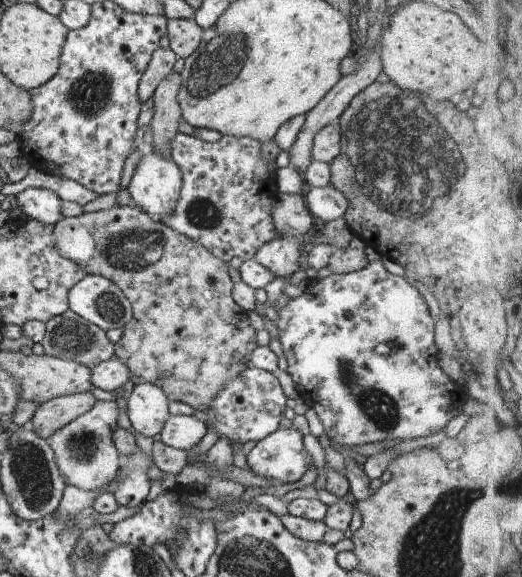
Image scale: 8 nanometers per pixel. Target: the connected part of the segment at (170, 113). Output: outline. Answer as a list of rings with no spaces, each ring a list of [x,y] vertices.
[[[172,71],[159,82],[152,95],[155,113],[151,121],[153,134],[153,148],[161,156],[171,157],[173,148],[171,142],[178,134],[178,126],[182,121],[182,113],[178,104],[179,84],[183,77],[180,73]]]

